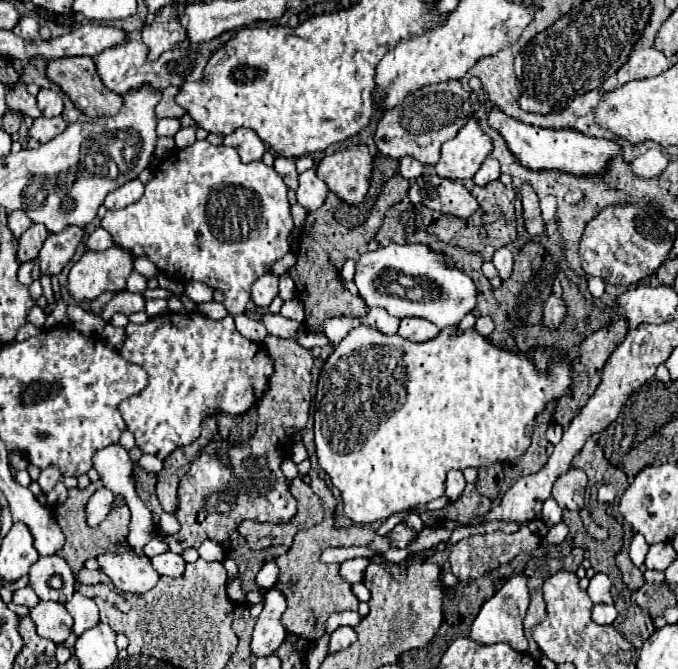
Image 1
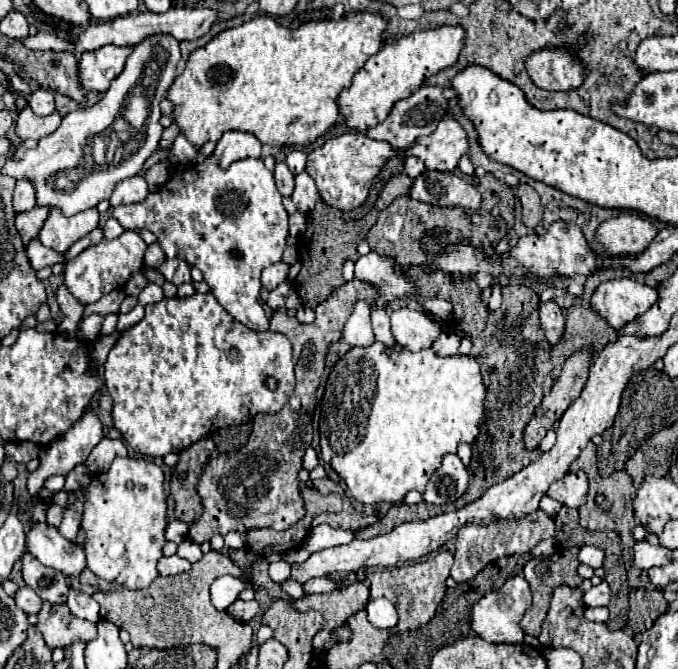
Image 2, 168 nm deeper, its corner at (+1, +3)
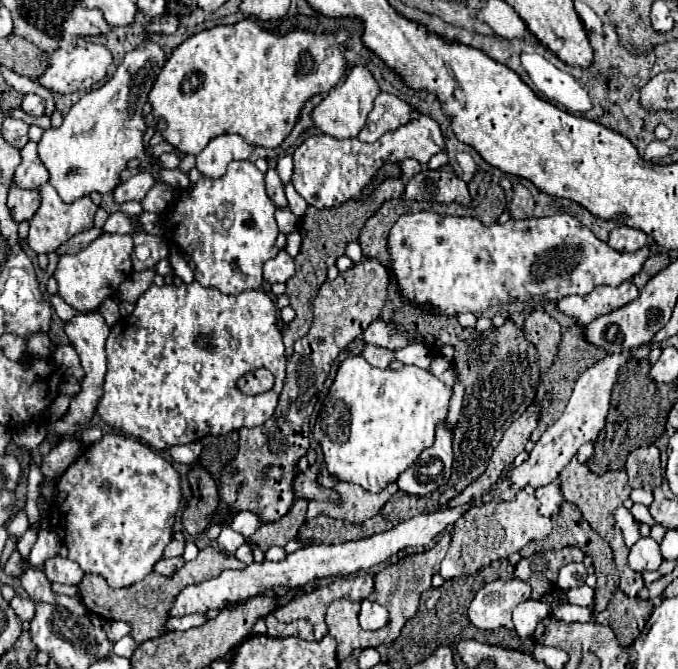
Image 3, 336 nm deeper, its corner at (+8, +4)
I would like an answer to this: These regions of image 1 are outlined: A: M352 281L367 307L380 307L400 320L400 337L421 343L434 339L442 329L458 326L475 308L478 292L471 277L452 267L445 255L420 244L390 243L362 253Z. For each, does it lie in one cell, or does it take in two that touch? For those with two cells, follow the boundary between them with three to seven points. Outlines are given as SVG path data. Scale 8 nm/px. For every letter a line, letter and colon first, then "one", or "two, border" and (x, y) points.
A: two, border (399, 319), (403, 316), (421, 316), (430, 320), (439, 330)

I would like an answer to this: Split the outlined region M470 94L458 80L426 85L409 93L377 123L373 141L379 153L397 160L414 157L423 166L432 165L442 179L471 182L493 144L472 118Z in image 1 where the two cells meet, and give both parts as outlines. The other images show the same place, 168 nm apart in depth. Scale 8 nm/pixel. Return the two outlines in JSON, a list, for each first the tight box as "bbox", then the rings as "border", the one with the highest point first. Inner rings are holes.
[{"bbox":[373,80,472,166],"border":[[[458,80],[426,85],[409,93],[377,123],[373,141],[379,153],[397,160],[414,157],[423,166],[435,165],[439,161],[441,144],[453,139],[472,118],[470,94],[471,91],[463,89]]]},{"bbox":[432,118,492,182],"border":[[[469,118],[453,139],[441,144],[439,161],[432,166],[442,179],[471,182],[492,149],[490,137]]]}]

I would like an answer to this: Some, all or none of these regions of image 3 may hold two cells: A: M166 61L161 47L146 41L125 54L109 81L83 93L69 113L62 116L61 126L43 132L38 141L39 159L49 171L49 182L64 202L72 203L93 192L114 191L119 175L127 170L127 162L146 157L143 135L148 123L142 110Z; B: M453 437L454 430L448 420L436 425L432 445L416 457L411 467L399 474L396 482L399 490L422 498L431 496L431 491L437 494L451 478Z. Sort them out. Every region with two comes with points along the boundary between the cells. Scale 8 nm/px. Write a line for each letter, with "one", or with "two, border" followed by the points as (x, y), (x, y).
A: one
B: one

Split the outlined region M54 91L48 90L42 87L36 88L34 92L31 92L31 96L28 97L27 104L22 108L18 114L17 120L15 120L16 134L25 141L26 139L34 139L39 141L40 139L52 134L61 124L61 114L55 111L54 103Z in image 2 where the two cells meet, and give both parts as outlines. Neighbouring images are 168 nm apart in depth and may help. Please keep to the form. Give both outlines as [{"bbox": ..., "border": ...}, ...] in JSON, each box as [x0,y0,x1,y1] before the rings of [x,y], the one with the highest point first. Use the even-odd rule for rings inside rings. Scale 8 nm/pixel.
[{"bbox":[27,87,55,116],"border":[[[42,87],[36,88],[28,97],[27,104],[34,114],[38,116],[49,116],[55,111],[54,91]]]},{"bbox":[15,104,61,141],"border":[[[26,104],[15,120],[16,134],[25,141],[26,139],[40,139],[52,134],[61,124],[61,114],[54,111],[49,116],[38,116],[32,112],[30,105]]]}]

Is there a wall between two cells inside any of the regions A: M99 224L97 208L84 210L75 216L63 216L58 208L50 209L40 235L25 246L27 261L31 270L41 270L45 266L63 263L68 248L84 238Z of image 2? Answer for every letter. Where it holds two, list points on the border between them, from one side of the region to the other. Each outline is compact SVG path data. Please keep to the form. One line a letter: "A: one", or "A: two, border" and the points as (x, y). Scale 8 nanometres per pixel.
A: two, border (36, 239), (49, 247), (62, 255)

